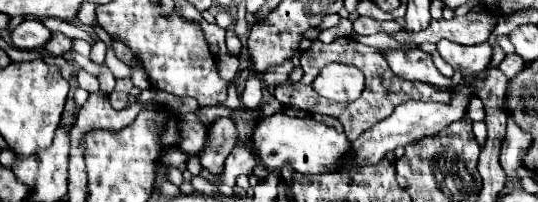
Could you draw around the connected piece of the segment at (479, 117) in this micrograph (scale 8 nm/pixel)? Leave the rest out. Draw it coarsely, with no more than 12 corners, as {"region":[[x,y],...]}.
{"region":[[473,97],[467,107],[472,122],[485,118],[483,102]]}

